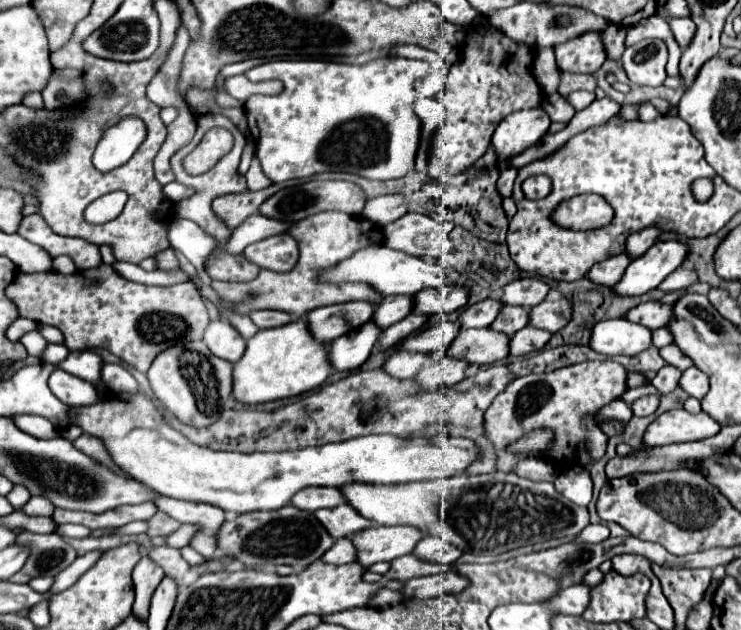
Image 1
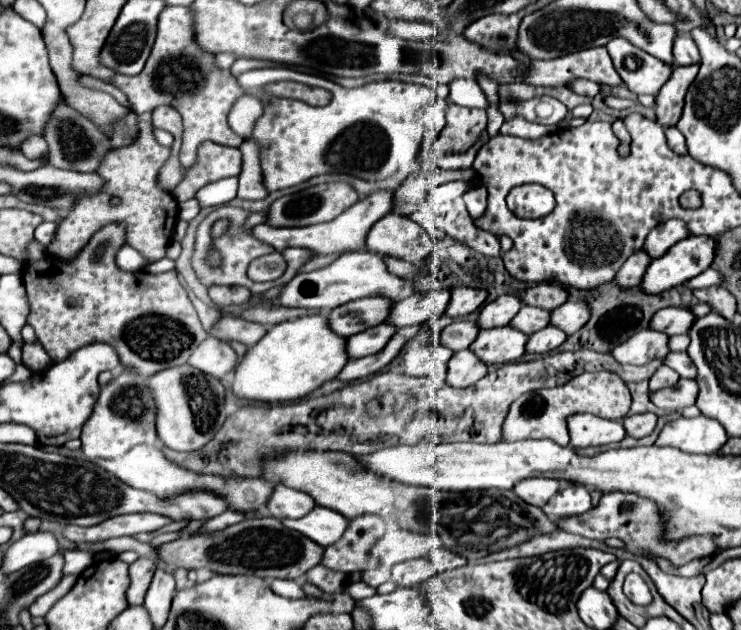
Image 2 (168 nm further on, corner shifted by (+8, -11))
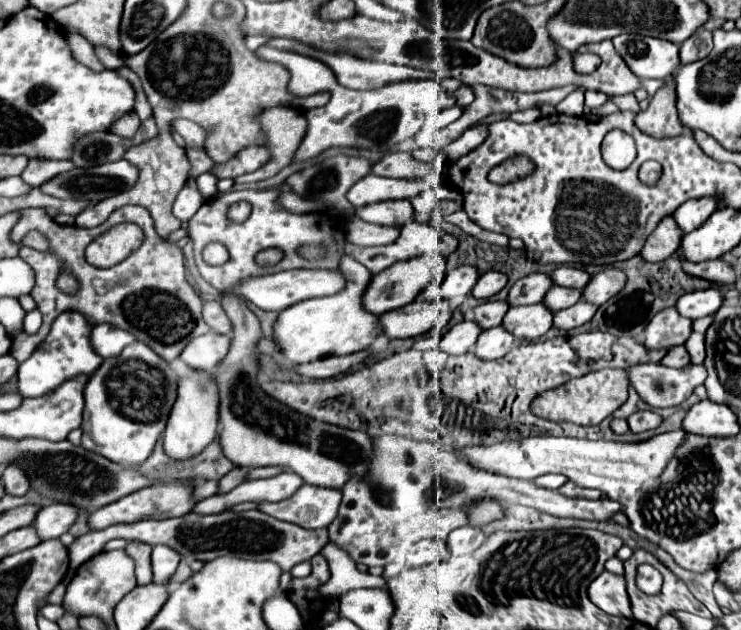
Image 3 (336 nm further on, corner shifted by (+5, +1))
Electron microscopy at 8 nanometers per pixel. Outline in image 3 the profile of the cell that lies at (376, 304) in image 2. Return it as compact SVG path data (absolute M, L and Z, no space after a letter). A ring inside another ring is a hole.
M419 256L419 258L411 258L405 260L401 264L393 264L391 268L375 274L367 286L367 290L363 292L363 308L371 314L385 314L389 310L401 308L405 304L411 304L417 294L433 280L439 278L443 280L445 276L445 258L443 256Z

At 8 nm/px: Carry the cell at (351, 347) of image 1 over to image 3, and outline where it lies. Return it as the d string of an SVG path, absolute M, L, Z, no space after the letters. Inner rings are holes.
M415 300L403 308L397 308L395 312L387 312L387 316L381 316L379 326L381 334L387 338L413 338L431 328L447 326L449 318L451 308L445 300Z

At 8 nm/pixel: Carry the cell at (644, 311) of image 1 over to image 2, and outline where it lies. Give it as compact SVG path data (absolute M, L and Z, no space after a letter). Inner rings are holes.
M670 306L670 308L664 308L664 310L656 312L656 316L650 322L650 328L658 330L658 332L664 332L668 336L686 334L688 328L692 326L692 320L696 320L696 316L692 314L690 308Z

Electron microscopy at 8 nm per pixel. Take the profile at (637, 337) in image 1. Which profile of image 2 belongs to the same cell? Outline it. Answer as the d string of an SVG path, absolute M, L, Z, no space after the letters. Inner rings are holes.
M640 330L632 338L628 338L624 344L616 346L610 354L620 362L620 364L648 364L650 360L658 358L664 360L668 356L668 336L664 332L656 330Z

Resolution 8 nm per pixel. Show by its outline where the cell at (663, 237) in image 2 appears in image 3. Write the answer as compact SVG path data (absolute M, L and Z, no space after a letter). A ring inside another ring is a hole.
M687 200L671 216L683 234L699 228L715 212L715 200Z

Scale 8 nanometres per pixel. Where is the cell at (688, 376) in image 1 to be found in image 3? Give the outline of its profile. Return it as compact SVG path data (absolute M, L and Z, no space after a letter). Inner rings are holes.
M637 364L627 372L631 386L635 386L639 396L655 408L679 406L693 394L695 386L703 384L707 378L707 370L703 364L701 366L689 364L685 368L667 368L661 364Z

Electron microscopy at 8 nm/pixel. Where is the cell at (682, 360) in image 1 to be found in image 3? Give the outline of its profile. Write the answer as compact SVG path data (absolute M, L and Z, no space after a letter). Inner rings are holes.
M693 332L683 346L687 348L687 352L691 356L691 364L701 364L705 360L705 340L703 340L703 334Z

